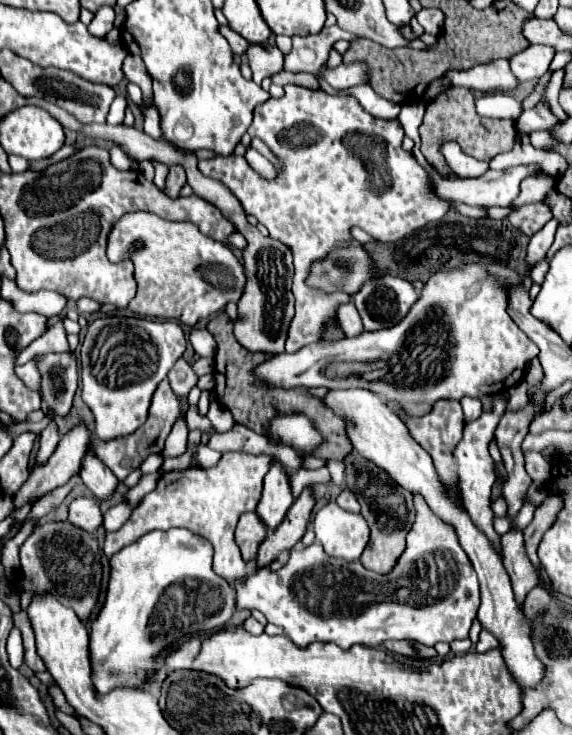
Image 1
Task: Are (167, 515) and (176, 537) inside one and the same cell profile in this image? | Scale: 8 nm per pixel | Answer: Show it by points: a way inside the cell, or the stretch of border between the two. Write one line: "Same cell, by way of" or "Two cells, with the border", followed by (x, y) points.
Two cells, with the border (122, 549), (124, 546), (133, 544), (140, 536), (152, 530), (166, 531), (175, 527), (187, 528), (212, 543), (214, 547), (213, 569), (217, 574)

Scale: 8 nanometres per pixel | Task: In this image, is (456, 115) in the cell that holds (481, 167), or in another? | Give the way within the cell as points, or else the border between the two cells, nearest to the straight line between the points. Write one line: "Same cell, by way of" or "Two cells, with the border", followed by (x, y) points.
Two cells, with the border (451, 173), (450, 167), (447, 167), (444, 155), (440, 152), (440, 146), (445, 141), (456, 141), (468, 156), (489, 163)

